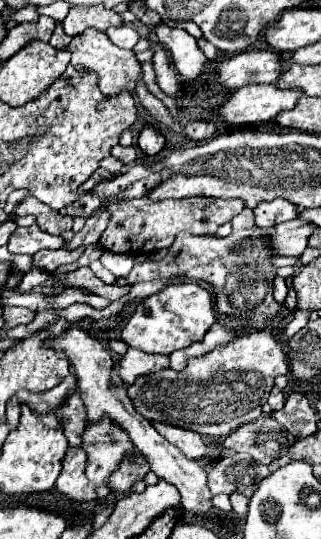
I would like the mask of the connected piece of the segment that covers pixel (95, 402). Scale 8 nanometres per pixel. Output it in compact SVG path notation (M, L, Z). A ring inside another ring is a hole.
M72 329L66 331L64 335L48 341L48 347L54 347L58 351L64 351L66 357L70 359L70 363L74 365L74 373L78 379L78 389L80 389L80 397L84 401L86 407L86 425L88 423L98 423L102 419L102 415L108 415L108 419L112 423L116 423L120 429L124 429L130 437L130 441L134 443L134 447L138 449L138 453L142 453L148 463L152 463L152 471L172 483L178 491L180 491L180 505L184 507L184 511L192 513L192 515L204 515L208 517L212 511L212 495L208 489L208 481L206 481L206 471L196 463L184 457L184 453L178 451L178 447L172 447L152 425L148 419L144 419L140 413L136 413L132 399L128 399L126 389L114 385L112 381L112 367L114 361L110 357L110 351L94 337L90 337L86 331L82 329Z

